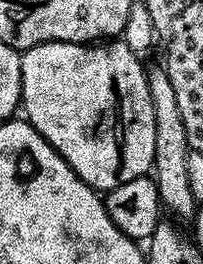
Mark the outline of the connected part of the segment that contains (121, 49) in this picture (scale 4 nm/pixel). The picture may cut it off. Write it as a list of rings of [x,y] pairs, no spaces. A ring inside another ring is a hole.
[[[122,40],[101,44],[45,42],[21,51],[22,104],[25,121],[35,126],[48,144],[94,190],[109,192],[128,180],[151,173],[156,152],[156,116],[148,92],[146,66]]]

